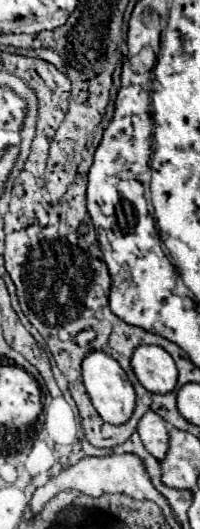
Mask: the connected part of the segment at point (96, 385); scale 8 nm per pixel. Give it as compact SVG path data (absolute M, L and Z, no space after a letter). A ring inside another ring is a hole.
M90 352L82 362L82 378L88 390L88 396L104 422L124 424L132 416L134 402L136 402L134 388L128 376L124 374L124 370L120 368L120 364L112 356L108 356L106 352Z

